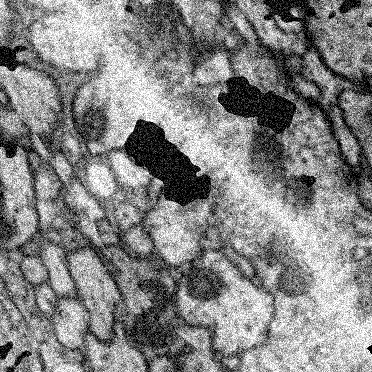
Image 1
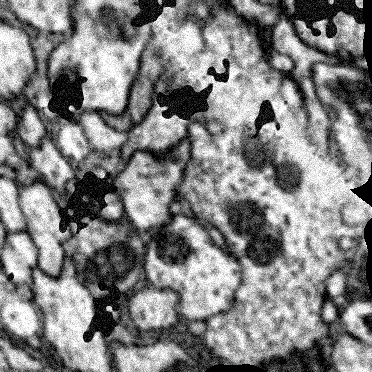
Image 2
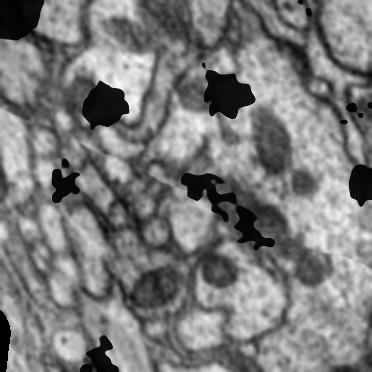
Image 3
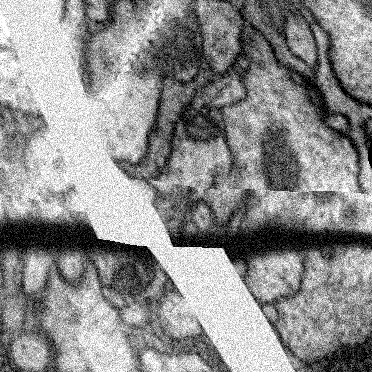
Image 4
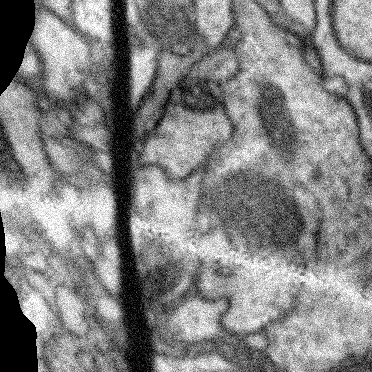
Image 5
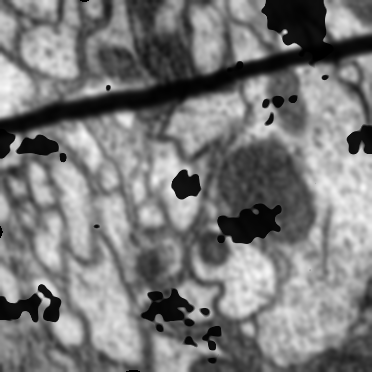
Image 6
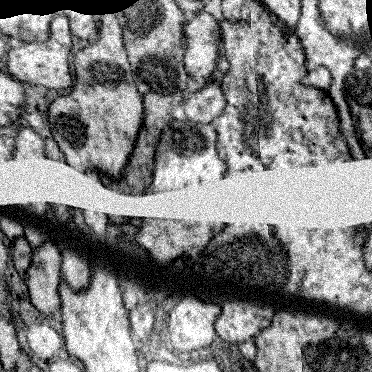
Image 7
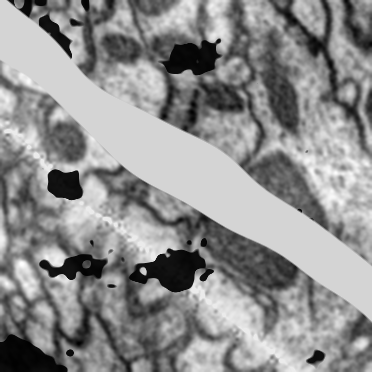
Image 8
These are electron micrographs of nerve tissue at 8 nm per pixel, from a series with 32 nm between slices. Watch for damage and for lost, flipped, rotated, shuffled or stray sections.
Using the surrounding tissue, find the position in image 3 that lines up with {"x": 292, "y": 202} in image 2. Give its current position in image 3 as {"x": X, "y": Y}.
{"x": 312, "y": 208}

